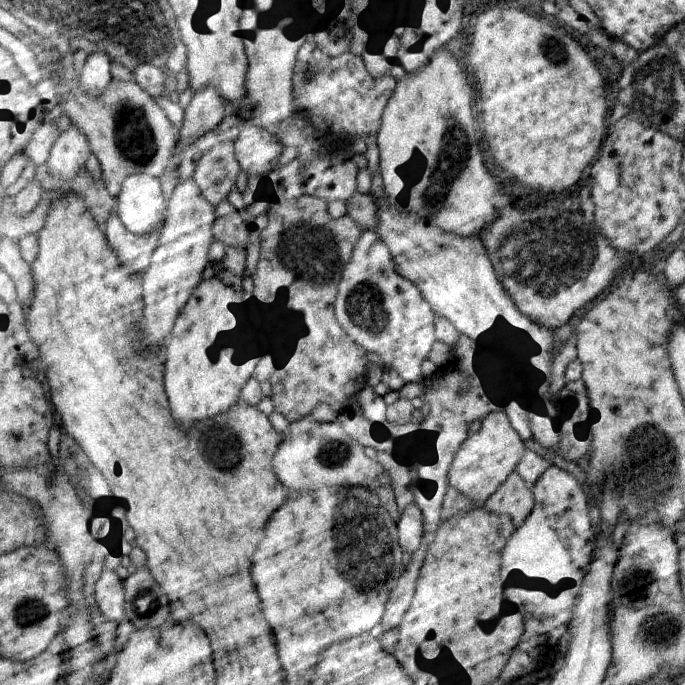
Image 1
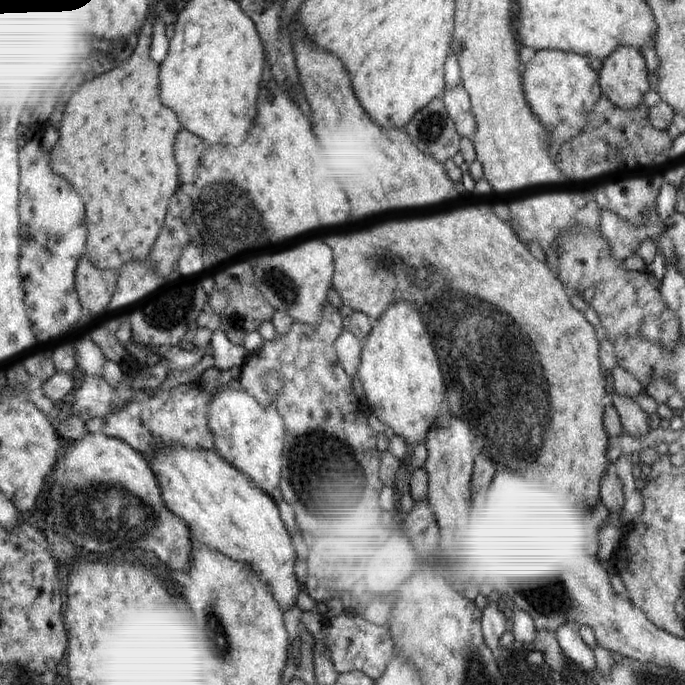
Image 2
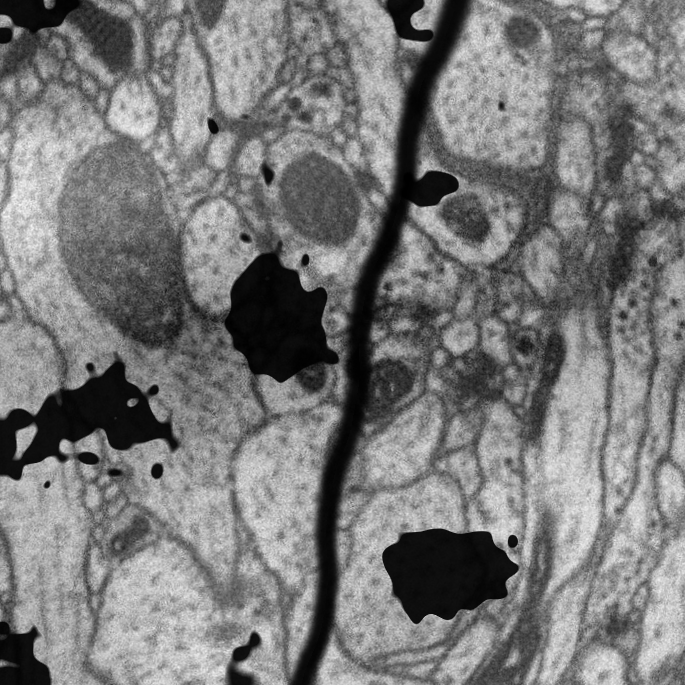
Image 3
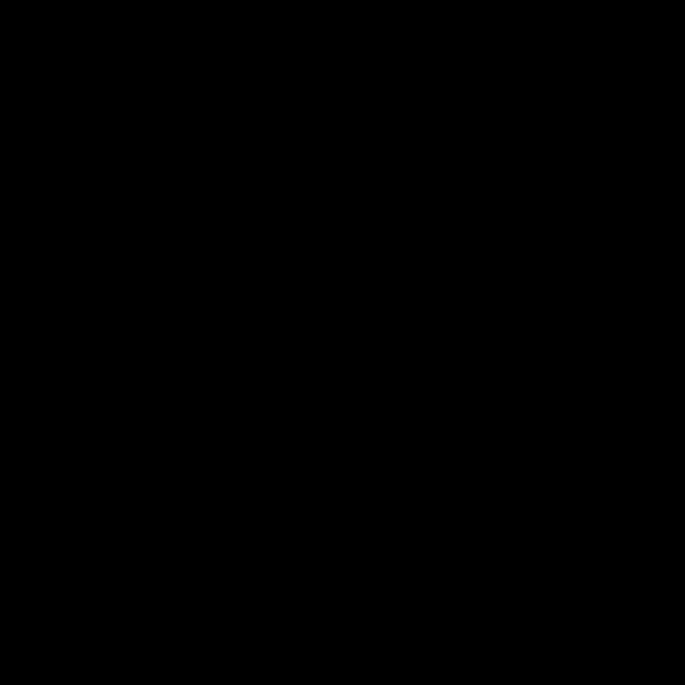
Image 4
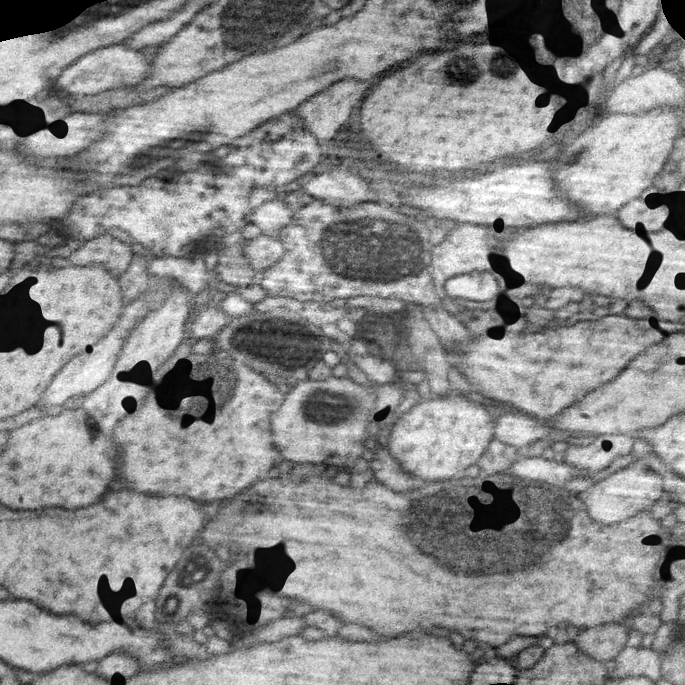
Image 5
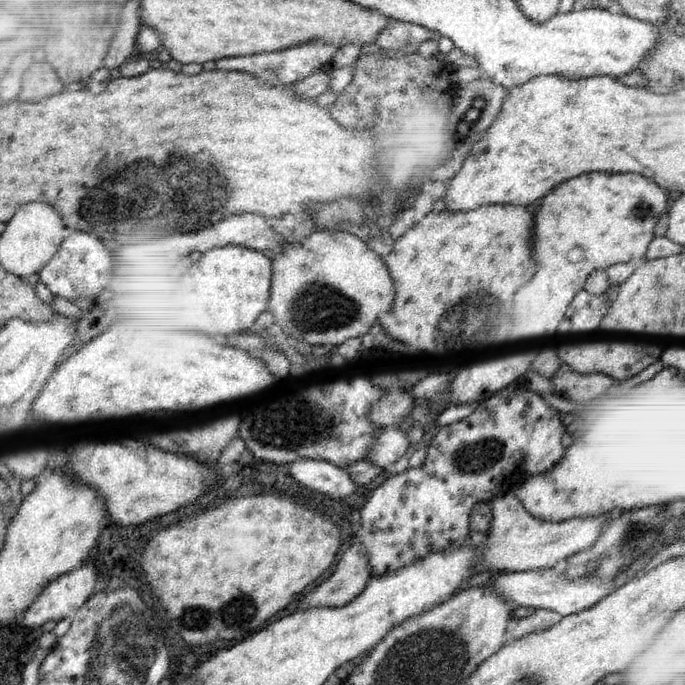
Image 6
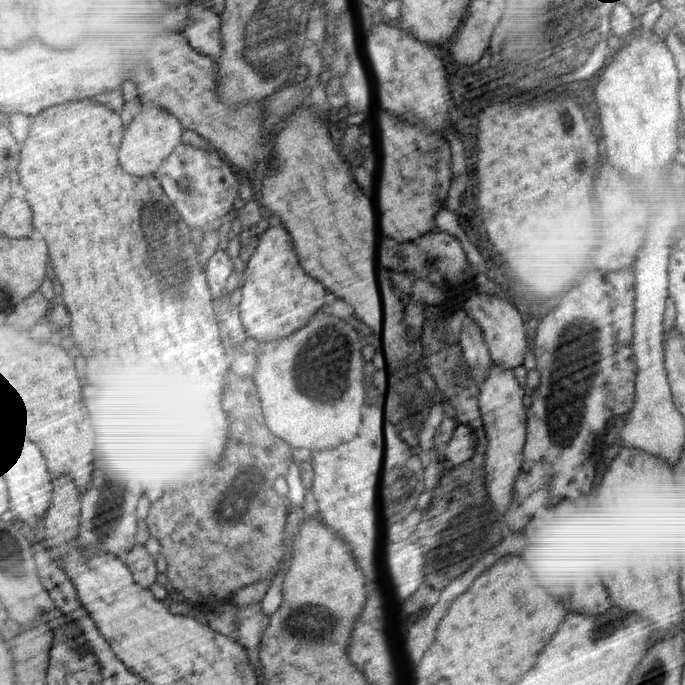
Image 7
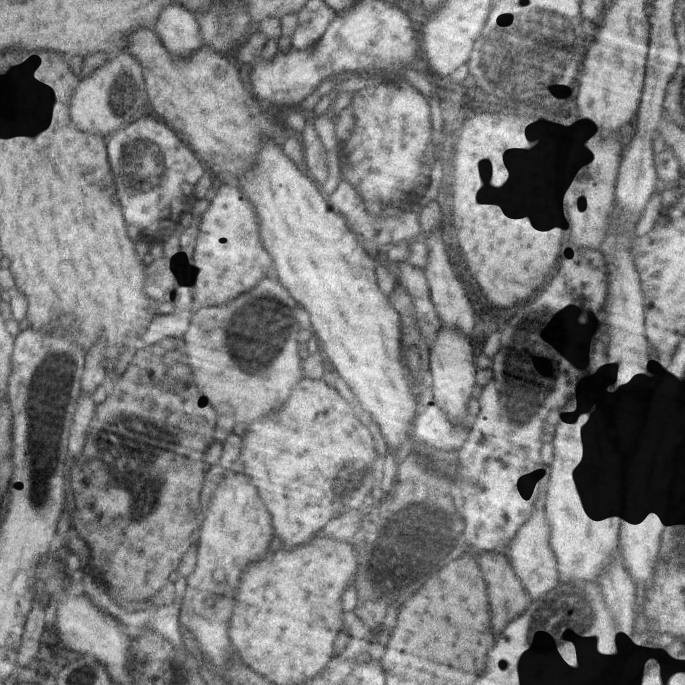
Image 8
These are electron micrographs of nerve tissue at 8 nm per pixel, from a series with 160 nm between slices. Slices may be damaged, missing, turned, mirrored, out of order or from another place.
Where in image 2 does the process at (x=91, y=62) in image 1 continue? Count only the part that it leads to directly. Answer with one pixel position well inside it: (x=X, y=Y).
(x=574, y=648)

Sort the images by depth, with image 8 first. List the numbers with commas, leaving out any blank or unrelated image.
8, 7, 6, 5, 3, 2, 1

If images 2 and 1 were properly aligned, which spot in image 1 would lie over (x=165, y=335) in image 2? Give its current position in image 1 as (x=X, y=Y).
(x=442, y=409)

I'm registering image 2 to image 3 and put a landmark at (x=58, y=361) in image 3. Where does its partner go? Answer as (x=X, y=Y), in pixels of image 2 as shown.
(x=526, y=251)

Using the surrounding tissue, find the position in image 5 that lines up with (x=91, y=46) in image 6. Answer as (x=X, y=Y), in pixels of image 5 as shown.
(x=560, y=671)

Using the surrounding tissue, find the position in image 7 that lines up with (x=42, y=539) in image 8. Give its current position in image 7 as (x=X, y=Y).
(x=117, y=574)

